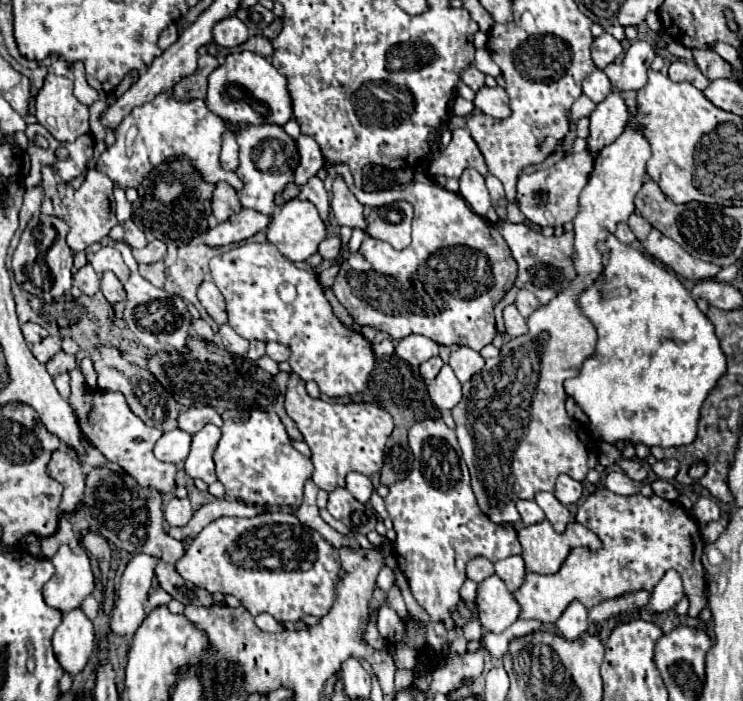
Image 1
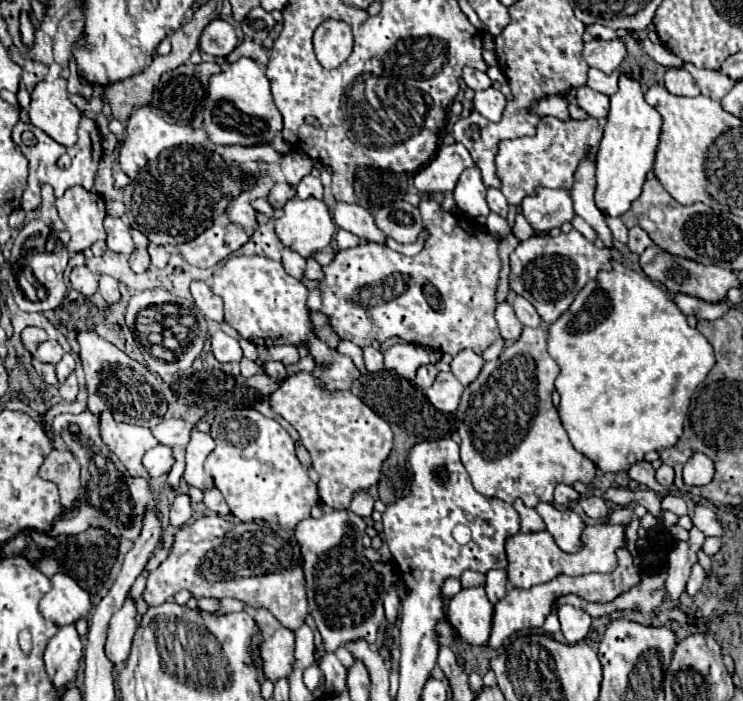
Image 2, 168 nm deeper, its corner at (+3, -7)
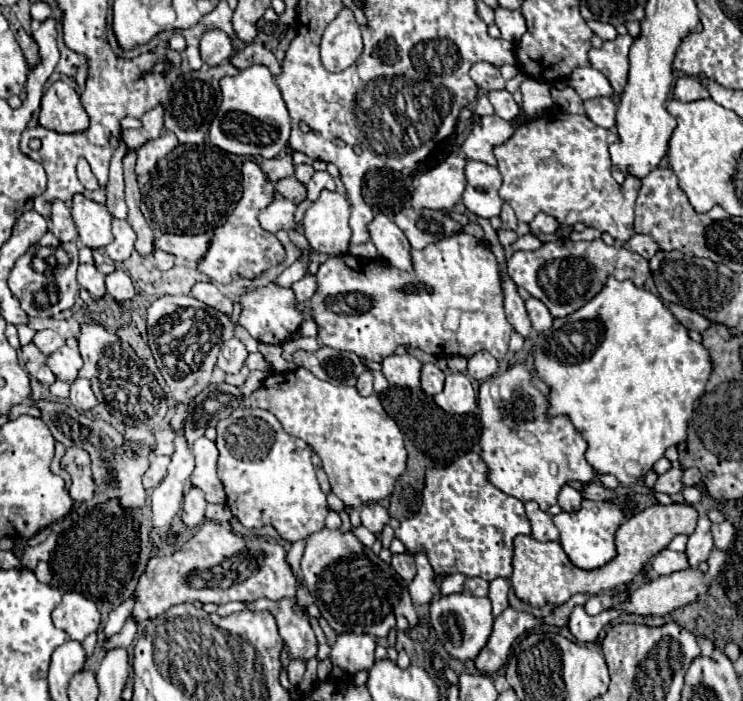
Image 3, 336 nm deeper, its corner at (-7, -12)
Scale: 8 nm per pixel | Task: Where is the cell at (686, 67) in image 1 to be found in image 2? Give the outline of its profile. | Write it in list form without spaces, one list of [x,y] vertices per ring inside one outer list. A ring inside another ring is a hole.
[[[667,69],[665,73],[665,87],[673,95],[687,95],[695,97],[699,93],[697,83],[685,69]]]

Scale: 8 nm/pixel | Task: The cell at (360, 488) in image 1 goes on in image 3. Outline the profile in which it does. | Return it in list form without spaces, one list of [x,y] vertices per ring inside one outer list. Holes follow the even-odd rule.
[[[371,502],[361,508],[361,524],[369,528],[373,534],[381,534],[387,522],[389,522],[389,512],[381,504]]]

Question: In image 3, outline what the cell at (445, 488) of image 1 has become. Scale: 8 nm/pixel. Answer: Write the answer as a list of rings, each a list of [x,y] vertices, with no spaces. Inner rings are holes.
[[[475,452],[459,456],[447,468],[427,470],[419,512],[403,520],[401,528],[395,530],[395,538],[407,546],[409,554],[419,548],[427,550],[437,574],[461,572],[489,582],[511,576],[513,538],[517,534],[531,534],[523,502],[501,492],[487,480],[487,466]]]

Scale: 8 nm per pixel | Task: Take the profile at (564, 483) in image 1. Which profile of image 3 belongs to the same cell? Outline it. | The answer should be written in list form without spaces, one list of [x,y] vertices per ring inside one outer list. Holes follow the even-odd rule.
[[[563,486],[559,496],[557,496],[557,504],[565,512],[577,512],[581,508],[581,500],[583,500],[583,496],[575,488],[571,488],[571,486]]]

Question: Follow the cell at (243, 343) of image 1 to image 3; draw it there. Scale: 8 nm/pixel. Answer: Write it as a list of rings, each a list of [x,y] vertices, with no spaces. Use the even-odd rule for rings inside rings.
[[[227,340],[223,346],[221,346],[221,352],[219,352],[219,360],[217,360],[217,366],[225,372],[225,374],[237,374],[247,358],[247,350],[245,346],[239,342],[239,340]]]

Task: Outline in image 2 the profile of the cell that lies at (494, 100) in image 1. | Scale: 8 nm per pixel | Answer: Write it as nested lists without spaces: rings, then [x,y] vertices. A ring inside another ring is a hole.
[[[489,87],[485,91],[475,91],[473,109],[489,121],[501,121],[501,113],[505,109],[505,103],[507,103],[505,95],[501,91]]]

